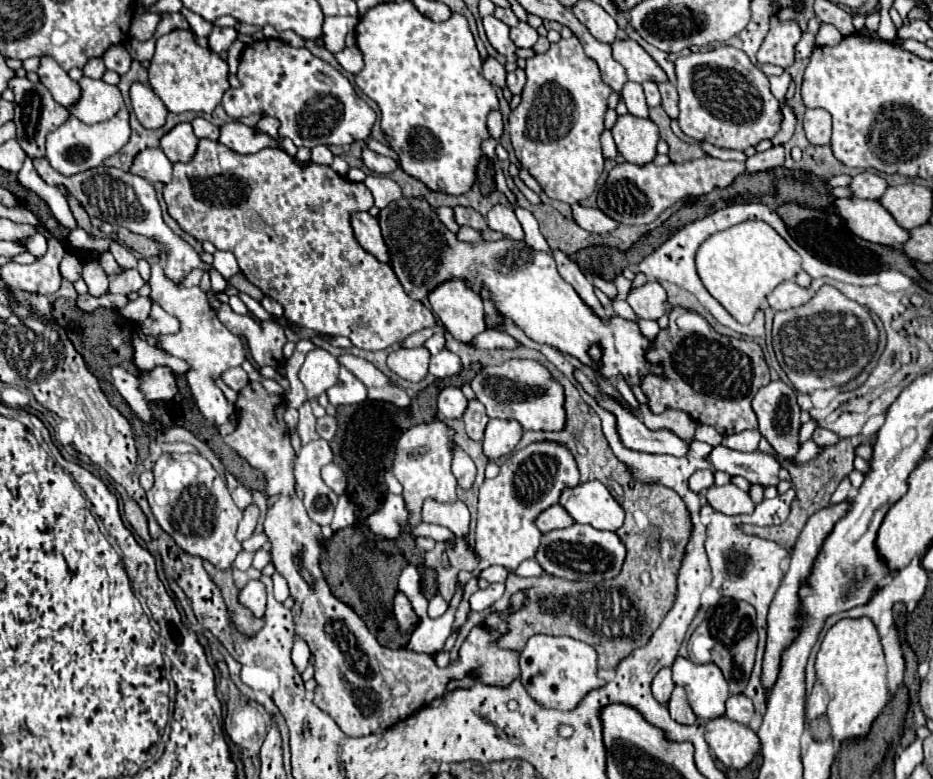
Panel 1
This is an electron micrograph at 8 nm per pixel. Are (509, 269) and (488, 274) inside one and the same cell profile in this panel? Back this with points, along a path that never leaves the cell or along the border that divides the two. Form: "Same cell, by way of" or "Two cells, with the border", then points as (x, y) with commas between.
Same cell, by way of (496, 265)

